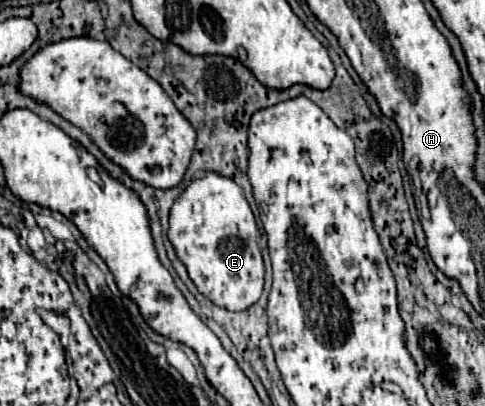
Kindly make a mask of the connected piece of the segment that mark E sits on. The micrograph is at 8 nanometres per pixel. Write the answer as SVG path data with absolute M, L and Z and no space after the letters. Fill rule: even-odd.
M207 173L201 179L195 179L183 195L173 203L171 215L169 215L169 241L173 243L177 257L183 261L183 265L189 271L191 281L203 293L207 299L211 299L215 305L229 309L229 311L245 311L263 293L263 257L259 249L259 231L253 217L253 211L243 195L243 189L233 181L217 173Z

